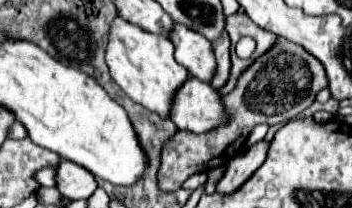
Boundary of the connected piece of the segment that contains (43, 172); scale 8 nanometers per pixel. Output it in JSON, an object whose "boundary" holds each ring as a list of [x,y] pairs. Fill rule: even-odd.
{"boundary":[[[49,167],[49,169],[39,169],[37,173],[35,173],[35,181],[41,185],[41,187],[53,187],[55,185],[55,181],[53,181],[53,177],[55,177],[55,169],[53,167]]]}

